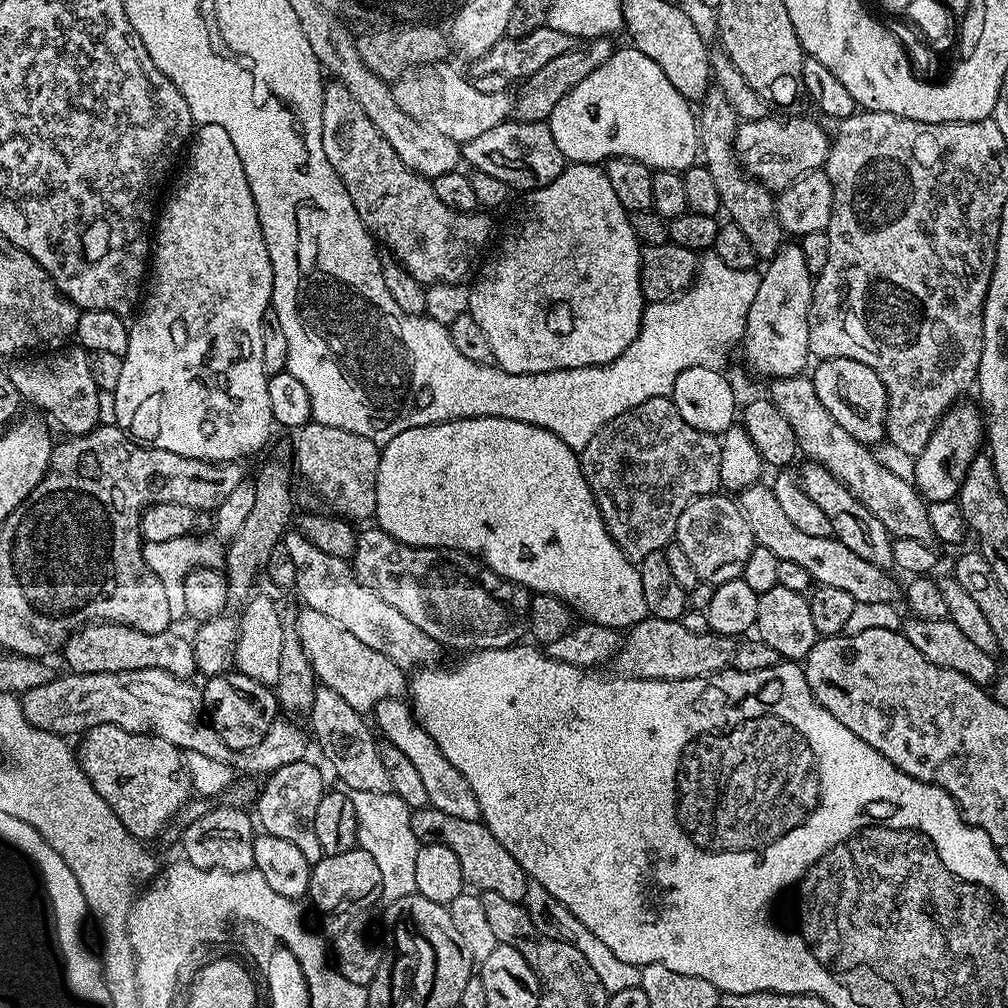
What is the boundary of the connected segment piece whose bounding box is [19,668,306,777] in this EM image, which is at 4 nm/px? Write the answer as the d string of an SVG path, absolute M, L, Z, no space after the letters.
M149 668L106 674L63 675L57 675L42 686L34 686L19 697L20 716L25 725L65 738L79 737L94 726L118 726L127 732L162 738L181 752L195 750L198 754L206 754L217 762L226 762L233 773L240 775L241 772L244 776L263 777L282 766L290 766L290 762L305 759L304 736L299 726L284 718L274 721L258 746L237 752L226 746L208 724L201 689L197 685L195 688L191 679Z

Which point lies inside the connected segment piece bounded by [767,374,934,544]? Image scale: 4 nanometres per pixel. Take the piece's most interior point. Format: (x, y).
(896, 503)

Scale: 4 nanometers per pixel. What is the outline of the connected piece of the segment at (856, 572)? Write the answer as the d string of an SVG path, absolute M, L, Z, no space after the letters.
M761 482L751 484L749 488L739 493L738 503L750 530L754 534L757 545L771 550L780 561L794 562L810 574L810 578L819 587L834 586L834 590L846 590L850 598L854 598L857 605L864 604L892 604L902 596L901 585L896 585L896 580L891 571L874 566L866 562L866 558L858 558L850 546L846 546L835 536L817 538L815 534L806 534L786 518L782 506L778 506L778 498L774 498L771 487Z

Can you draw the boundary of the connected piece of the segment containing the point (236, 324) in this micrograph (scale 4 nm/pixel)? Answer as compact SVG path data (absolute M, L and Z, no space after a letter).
M199 125L187 145L187 156L188 165L184 168L184 177L181 178L180 185L173 190L172 197L165 204L163 201L158 219L154 224L154 247L150 252L150 283L147 285L142 307L128 329L128 345L123 357L122 375L118 378L118 386L115 390L114 403L117 410L117 425L123 428L133 440L145 446L161 448L170 454L178 454L182 458L194 458L225 465L229 462L243 461L243 456L258 451L271 438L272 428L274 429L268 394L269 377L262 370L262 326L264 314L269 311L272 303L274 270L270 266L266 238L262 238L262 226L258 222L254 194L250 194L250 182L246 182L246 170L242 170L242 158L238 158L238 150L234 150L234 142L230 142L230 134L226 134L222 126Z

